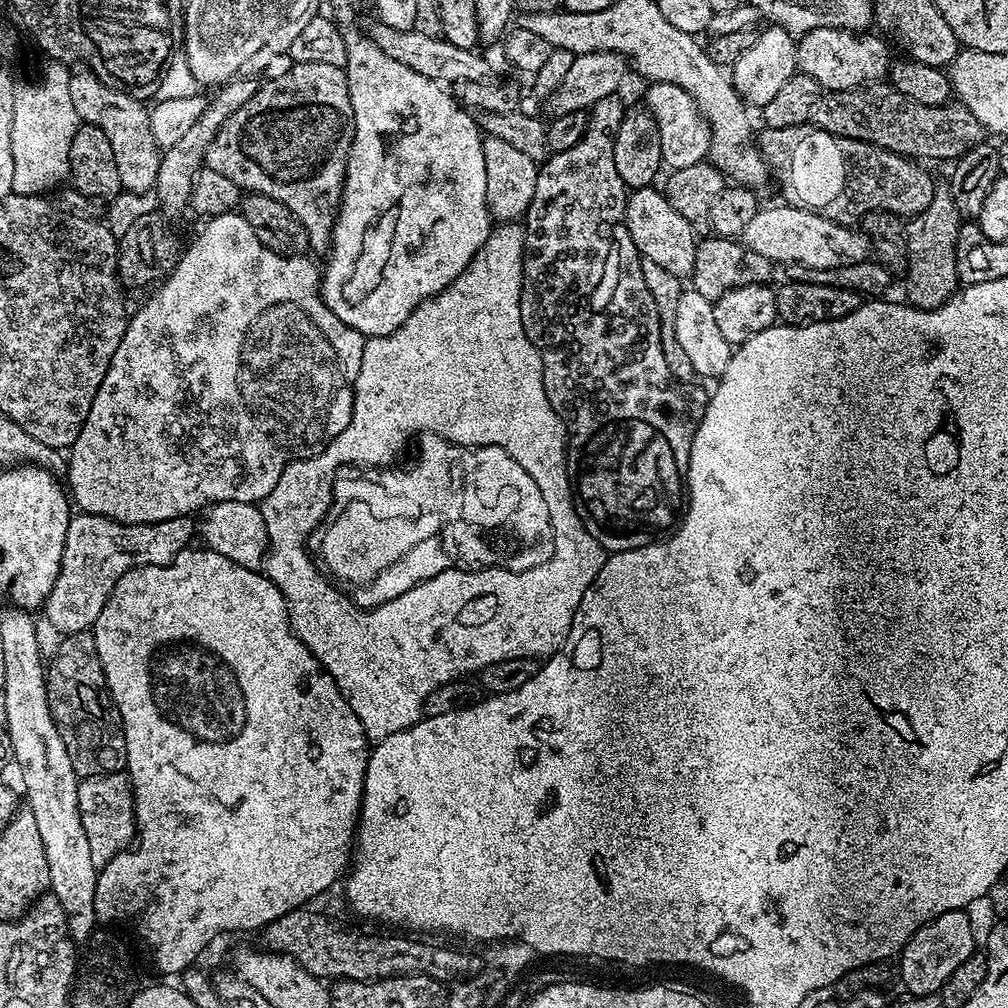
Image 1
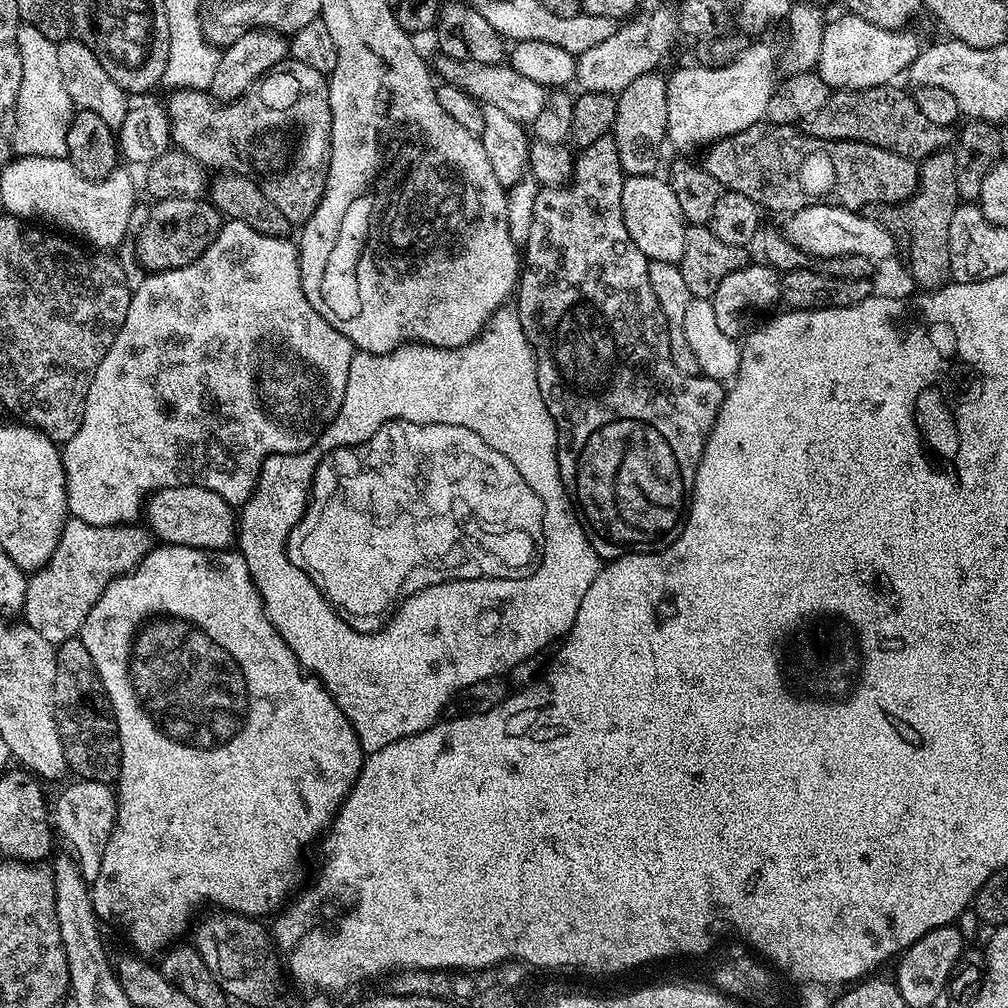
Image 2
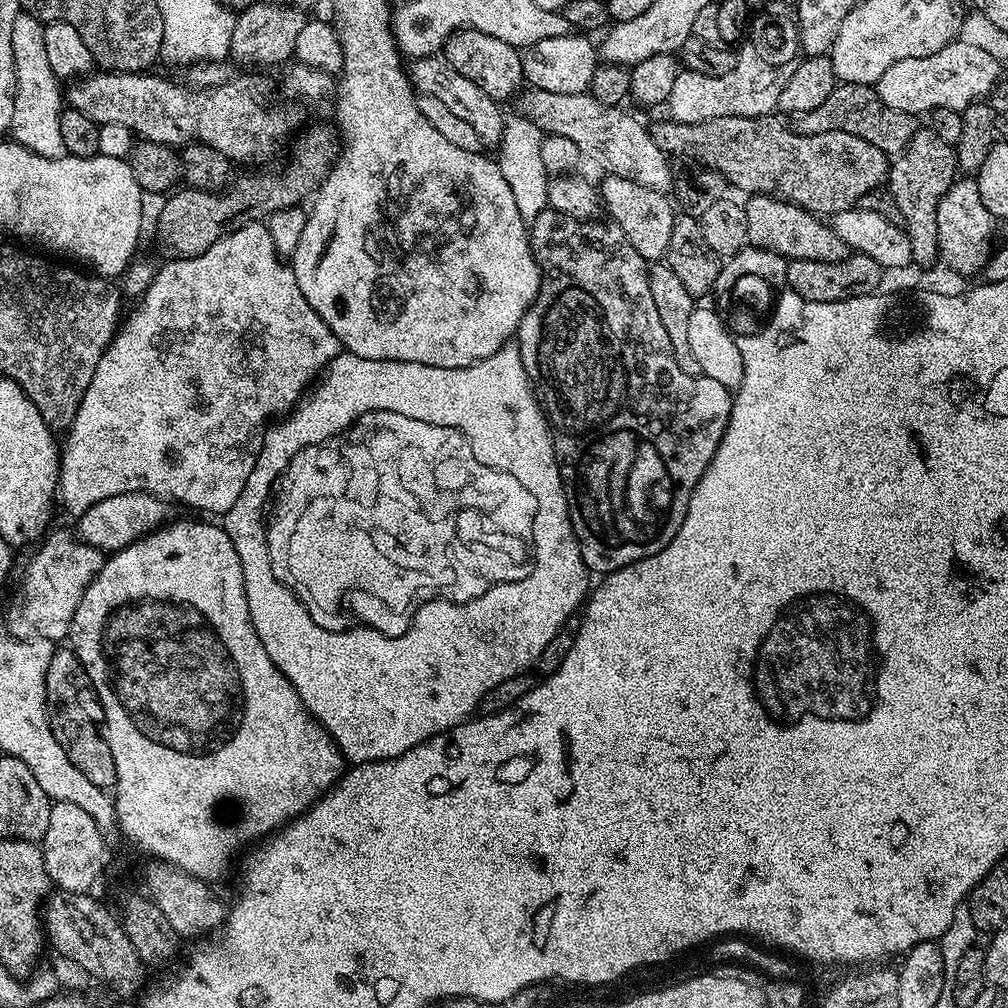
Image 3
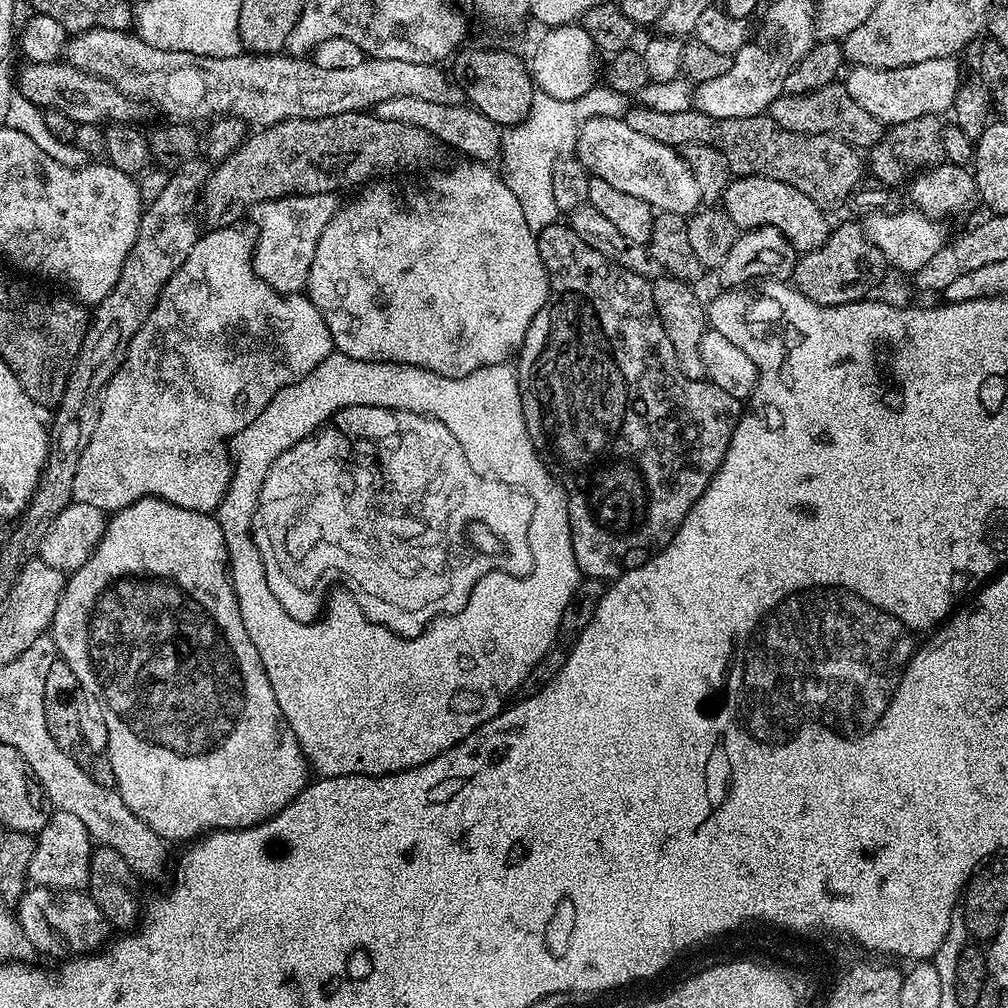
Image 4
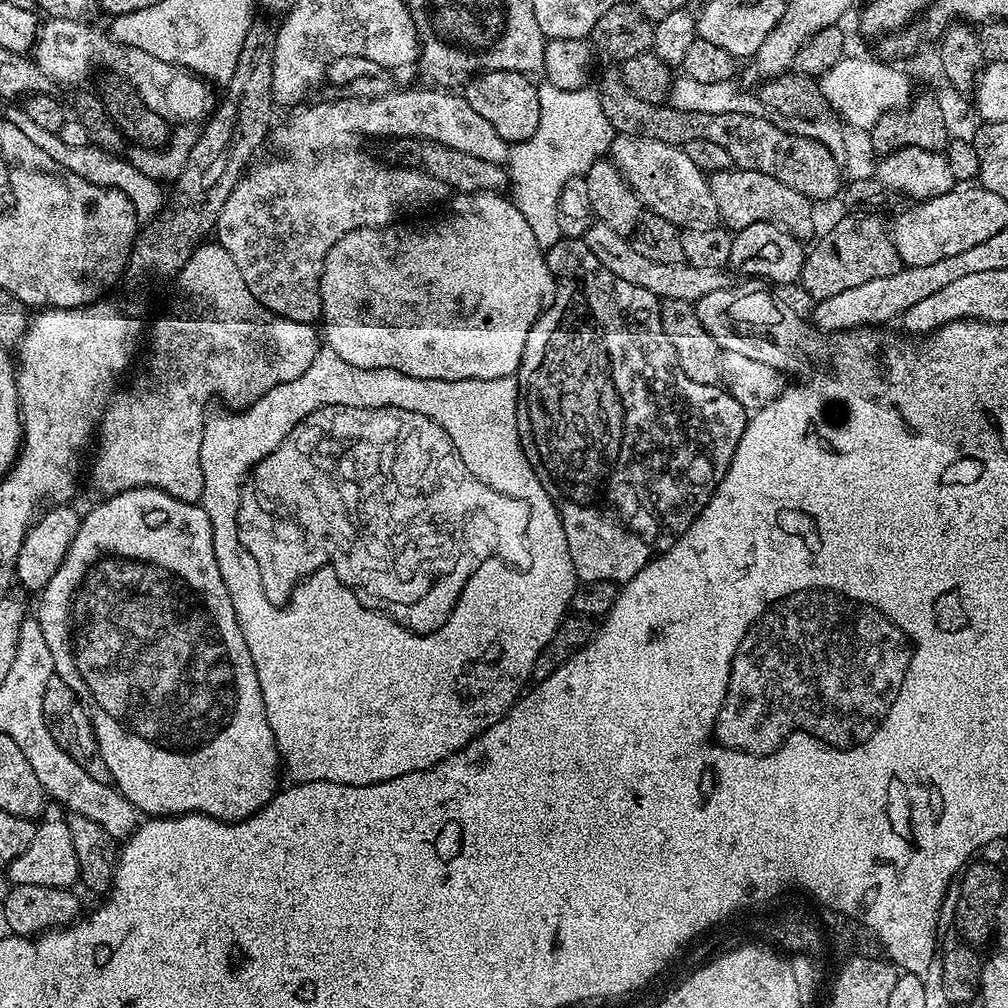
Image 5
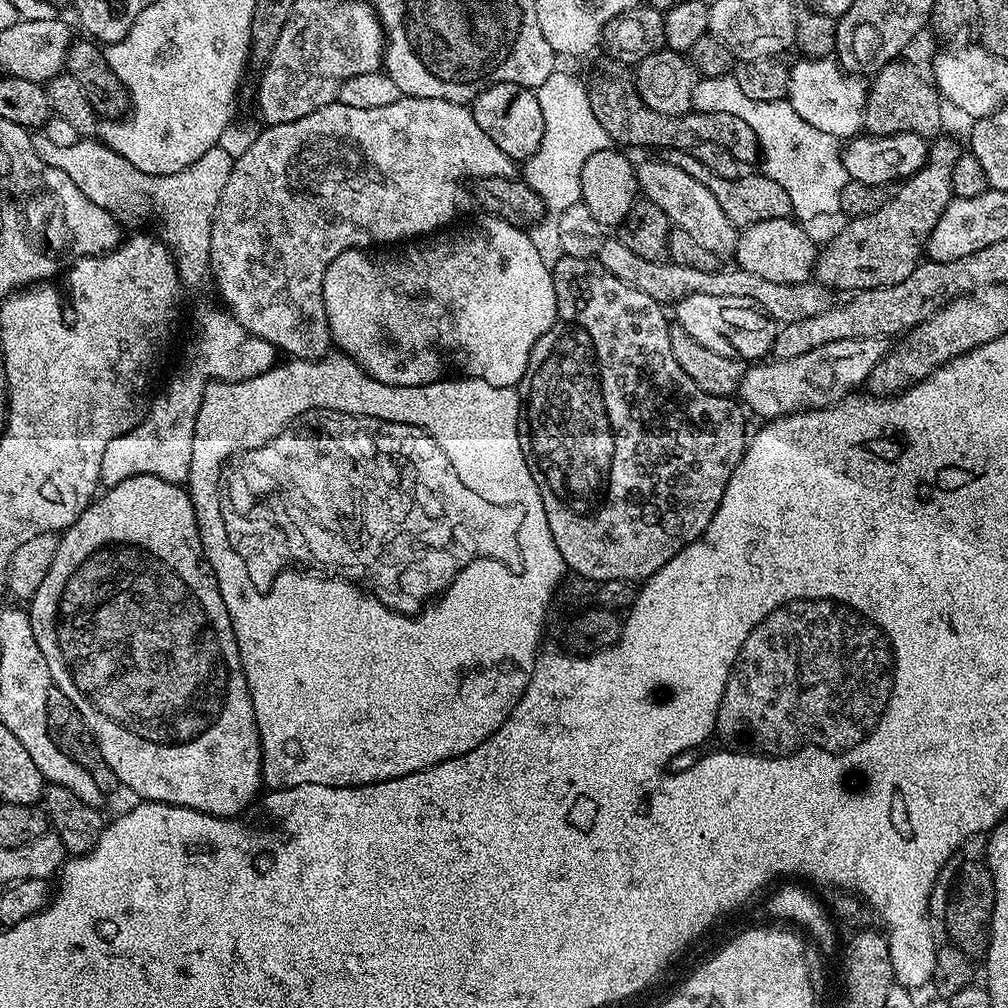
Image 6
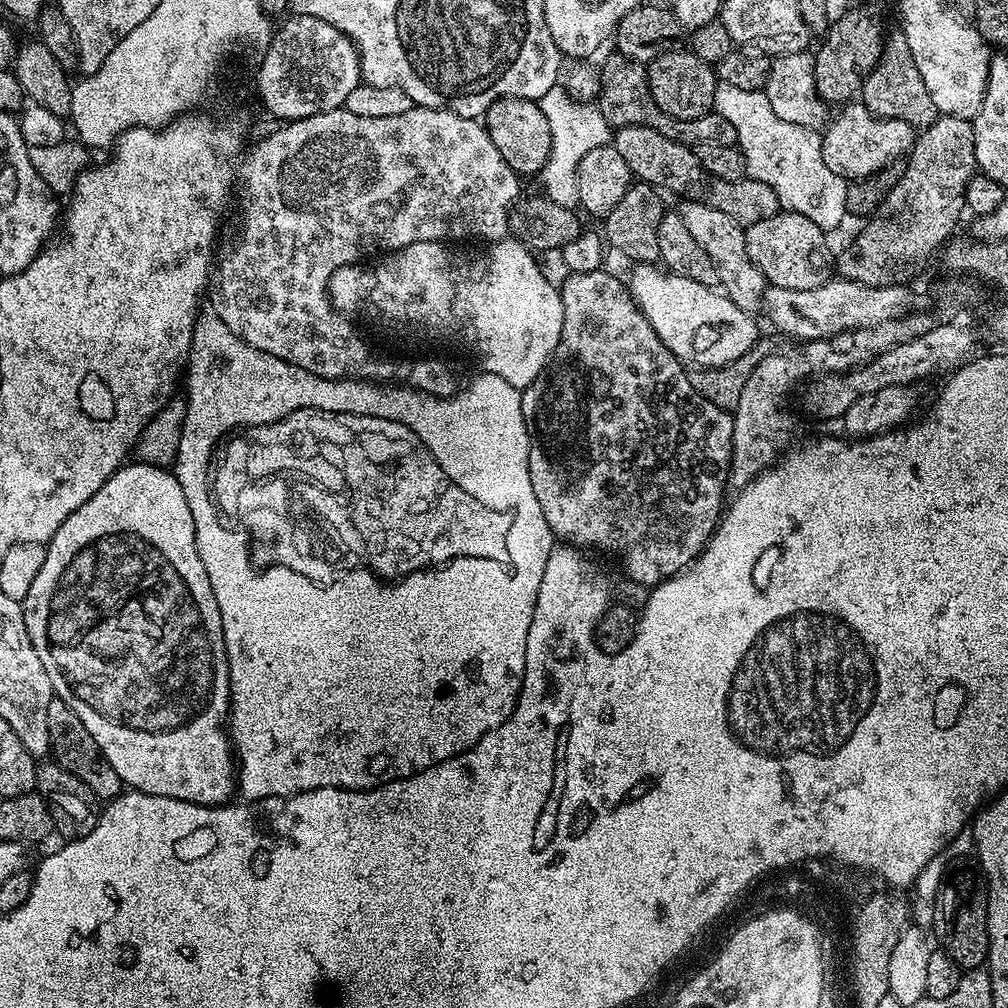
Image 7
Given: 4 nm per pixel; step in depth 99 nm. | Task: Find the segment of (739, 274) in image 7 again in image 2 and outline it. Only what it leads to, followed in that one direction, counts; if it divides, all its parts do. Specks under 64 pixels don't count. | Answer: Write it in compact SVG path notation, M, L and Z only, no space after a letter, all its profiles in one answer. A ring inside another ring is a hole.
M437 55L435 59L436 72L441 81L464 89L469 96L483 105L498 106L498 110L510 114L514 122L531 126L548 107L549 89L545 85L533 82L531 78L524 77L523 74L518 74L518 70L514 70L511 63L479 64L442 55Z

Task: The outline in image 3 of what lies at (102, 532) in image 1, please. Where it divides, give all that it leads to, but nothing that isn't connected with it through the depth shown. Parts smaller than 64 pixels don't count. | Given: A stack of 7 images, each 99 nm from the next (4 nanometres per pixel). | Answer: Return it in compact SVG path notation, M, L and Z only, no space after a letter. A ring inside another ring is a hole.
M49 531L35 549L37 552L33 554L20 584L20 596L14 597L8 608L7 635L16 640L60 642L63 636L65 639L71 633L74 610L78 608L82 594L86 594L86 586L90 586L92 579L100 573L106 559L101 549L90 546L73 533L72 536L68 532Z

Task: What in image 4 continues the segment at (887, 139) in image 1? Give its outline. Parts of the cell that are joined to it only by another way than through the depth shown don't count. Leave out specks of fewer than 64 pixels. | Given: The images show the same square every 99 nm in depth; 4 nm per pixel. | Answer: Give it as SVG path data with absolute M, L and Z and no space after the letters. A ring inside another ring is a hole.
M833 82L813 92L780 96L770 105L767 115L779 128L802 135L830 135L852 145L857 150L870 150L884 137L886 128L874 114L866 114L854 98L850 98L843 83Z

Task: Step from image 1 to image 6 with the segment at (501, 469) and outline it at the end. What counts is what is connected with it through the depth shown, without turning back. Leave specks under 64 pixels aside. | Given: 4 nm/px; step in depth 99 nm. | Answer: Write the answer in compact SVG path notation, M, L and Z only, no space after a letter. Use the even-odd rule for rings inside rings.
M317 408L315 412L301 414L270 442L251 448L248 452L241 452L235 457L233 464L236 465L229 472L227 469L226 487L222 492L222 519L226 522L228 537L238 558L246 562L246 574L250 574L250 582L254 582L254 586L260 592L273 591L275 584L272 583L284 568L284 551L288 548L284 536L290 535L291 532L298 543L308 547L310 559L333 568L336 571L333 573L339 574L343 579L363 586L388 608L409 614L419 613L425 605L435 600L441 592L446 591L452 579L470 562L497 560L511 569L515 569L521 563L522 549L518 542L518 534L524 527L524 509L511 504L486 502L482 494L474 494L474 490L470 490L470 486L465 486L462 478L454 474L454 466L450 466L450 458L446 458L446 450L442 450L442 446L438 446L436 439L418 426Z

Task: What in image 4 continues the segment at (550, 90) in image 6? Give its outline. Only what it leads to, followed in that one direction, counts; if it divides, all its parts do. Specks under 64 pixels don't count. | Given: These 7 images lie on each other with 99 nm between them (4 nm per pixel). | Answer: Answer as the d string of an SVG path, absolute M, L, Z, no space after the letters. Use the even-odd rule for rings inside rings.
M607 86L594 87L577 100L550 98L550 94L536 90L526 118L501 131L498 168L506 186L514 190L518 206L522 206L522 215L526 217L526 226L530 226L532 232L538 234L546 230L546 226L557 223L551 172L559 158L567 157L575 149L580 125L593 116L625 117L632 107L630 100L629 93L614 91Z

